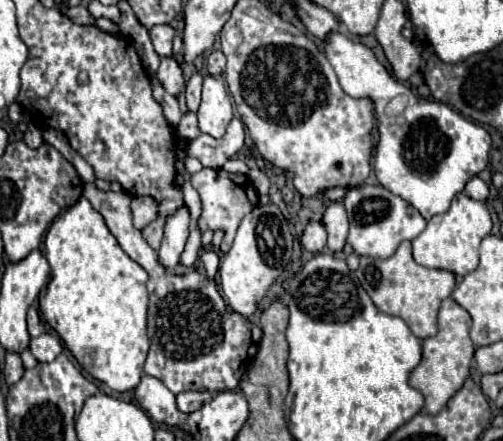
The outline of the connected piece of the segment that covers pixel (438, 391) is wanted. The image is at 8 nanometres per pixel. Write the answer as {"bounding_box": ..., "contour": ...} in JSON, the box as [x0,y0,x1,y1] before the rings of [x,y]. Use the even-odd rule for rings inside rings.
{"bounding_box":[409,297,475,415],"contour":[[[447,297],[439,309],[439,331],[435,337],[423,339],[421,363],[409,375],[409,385],[423,395],[425,399],[423,409],[431,415],[435,415],[435,411],[441,411],[447,399],[451,399],[451,395],[455,395],[455,391],[459,391],[459,387],[463,387],[465,379],[469,377],[471,359],[475,353],[475,345],[469,339],[469,329],[471,329],[469,313],[451,297]]]}

